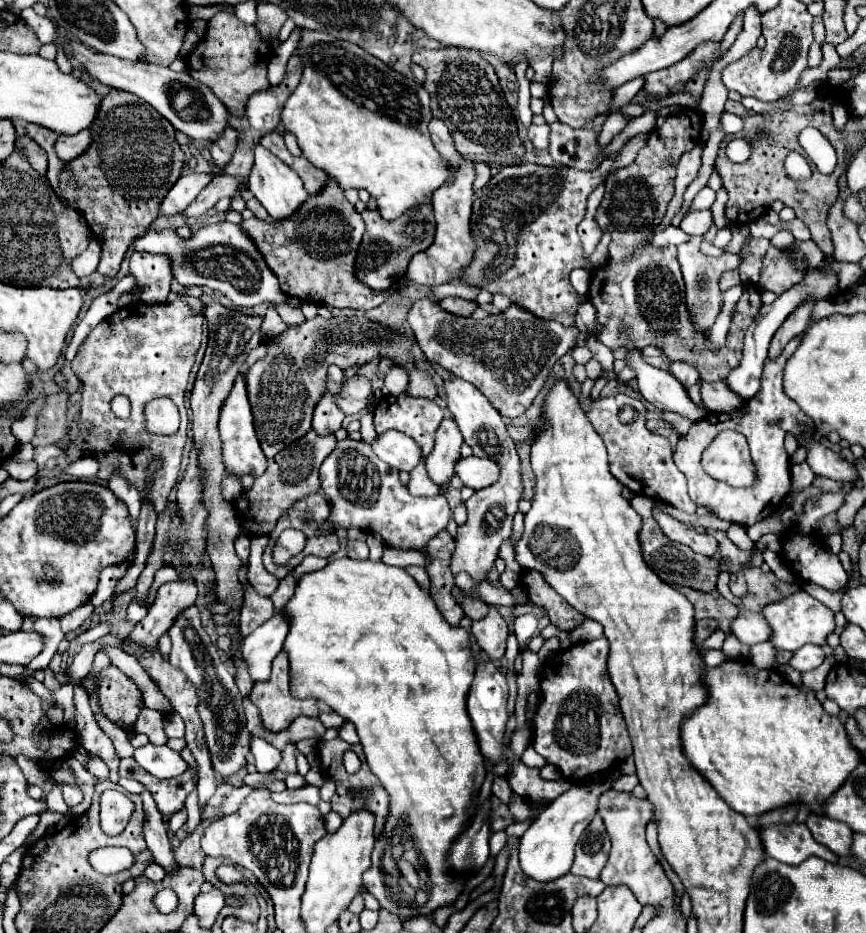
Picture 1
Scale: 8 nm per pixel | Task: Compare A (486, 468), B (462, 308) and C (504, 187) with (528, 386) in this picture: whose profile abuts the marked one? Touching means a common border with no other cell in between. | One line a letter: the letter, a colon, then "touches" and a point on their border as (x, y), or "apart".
A: apart
B: touches (451, 312)
C: touches (540, 317)

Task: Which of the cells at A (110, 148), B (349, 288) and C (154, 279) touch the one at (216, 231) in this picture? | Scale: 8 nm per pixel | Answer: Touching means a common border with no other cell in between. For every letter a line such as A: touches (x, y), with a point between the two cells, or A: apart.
A: touches (139, 236)
B: touches (265, 259)
C: touches (160, 254)

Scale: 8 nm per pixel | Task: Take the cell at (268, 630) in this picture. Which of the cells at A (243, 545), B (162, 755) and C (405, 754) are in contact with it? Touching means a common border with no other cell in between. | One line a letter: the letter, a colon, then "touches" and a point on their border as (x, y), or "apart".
A: apart
B: apart
C: touches (287, 628)

